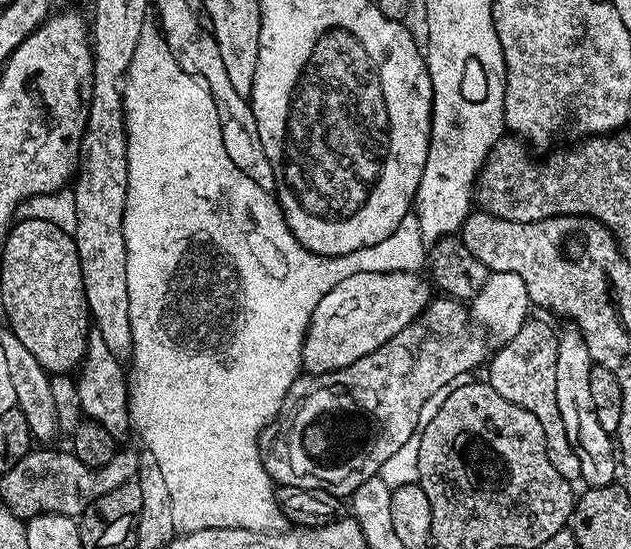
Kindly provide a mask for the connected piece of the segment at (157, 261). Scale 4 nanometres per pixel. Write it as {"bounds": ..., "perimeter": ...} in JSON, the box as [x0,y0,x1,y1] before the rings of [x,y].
{"bounds":[122,20,426,533],"perimeter":[[[145,20],[142,27],[142,35],[138,35],[138,47],[134,49],[134,59],[130,61],[128,76],[124,78],[122,92],[124,95],[124,129],[128,132],[128,194],[126,195],[126,207],[124,208],[124,242],[126,243],[126,291],[130,291],[130,331],[132,332],[130,365],[131,361],[133,365],[133,369],[131,365],[130,380],[128,382],[128,416],[131,424],[135,428],[136,425],[140,428],[140,437],[144,440],[143,448],[154,455],[154,459],[162,471],[166,488],[170,491],[170,508],[174,511],[174,527],[180,533],[206,531],[210,527],[242,527],[246,531],[258,531],[259,533],[274,533],[283,530],[286,520],[276,502],[277,486],[273,484],[270,475],[267,474],[266,467],[263,466],[263,459],[260,458],[260,433],[272,421],[276,420],[277,414],[283,406],[283,401],[286,399],[288,388],[294,383],[296,377],[302,373],[300,356],[304,346],[304,333],[308,329],[310,319],[314,315],[314,307],[318,307],[318,303],[322,303],[322,295],[326,295],[326,291],[338,287],[338,283],[342,283],[342,279],[350,279],[350,275],[358,275],[359,273],[393,273],[394,271],[415,273],[423,270],[426,265],[426,238],[422,235],[420,221],[414,215],[406,216],[400,222],[399,229],[395,233],[391,233],[386,239],[382,239],[382,243],[374,243],[374,247],[358,247],[358,251],[350,251],[350,255],[342,255],[341,257],[323,257],[317,253],[311,253],[306,247],[302,247],[302,243],[298,243],[298,239],[294,239],[294,235],[290,231],[283,213],[280,211],[280,202],[276,200],[269,190],[258,187],[258,183],[254,183],[244,171],[236,166],[234,159],[230,159],[230,155],[226,155],[226,143],[222,143],[222,127],[218,119],[218,107],[214,107],[214,99],[210,95],[207,85],[199,77],[193,77],[188,70],[183,69],[178,64],[170,51],[163,30],[155,20]]]}

